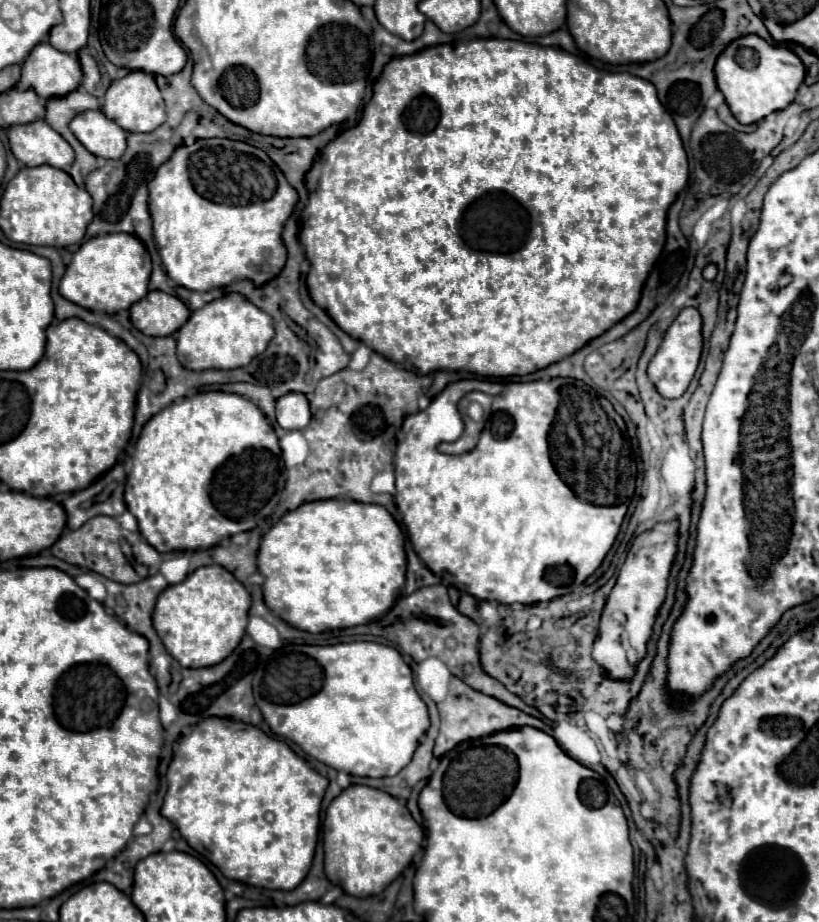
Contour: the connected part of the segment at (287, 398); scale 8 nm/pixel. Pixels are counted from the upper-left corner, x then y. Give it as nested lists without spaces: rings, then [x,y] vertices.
[[[287,393],[277,399],[277,423],[283,429],[305,429],[311,421],[309,401],[303,393]]]

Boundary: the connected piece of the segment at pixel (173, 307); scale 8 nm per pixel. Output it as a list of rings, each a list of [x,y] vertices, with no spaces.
[[[149,291],[131,307],[131,323],[145,335],[173,335],[189,319],[187,305],[163,291]]]

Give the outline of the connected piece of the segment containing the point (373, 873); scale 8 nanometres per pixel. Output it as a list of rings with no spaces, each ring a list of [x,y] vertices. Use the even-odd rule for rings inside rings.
[[[351,785],[325,811],[325,875],[331,885],[341,887],[347,895],[361,899],[379,895],[411,863],[421,841],[423,829],[399,799],[373,787]]]

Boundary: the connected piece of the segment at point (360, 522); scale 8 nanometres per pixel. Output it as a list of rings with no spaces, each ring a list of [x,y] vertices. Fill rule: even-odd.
[[[343,499],[305,501],[297,509],[287,511],[261,539],[257,567],[265,579],[265,605],[285,623],[309,633],[365,625],[371,619],[387,613],[405,585],[407,557],[403,545],[399,525],[381,505]]]

